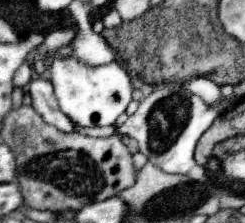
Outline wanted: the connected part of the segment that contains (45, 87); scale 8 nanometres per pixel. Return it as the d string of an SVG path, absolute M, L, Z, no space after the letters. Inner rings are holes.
M35 79L29 85L29 95L31 95L31 107L43 117L45 123L71 133L73 131L73 121L61 113L59 103L53 95L53 85L47 79Z

